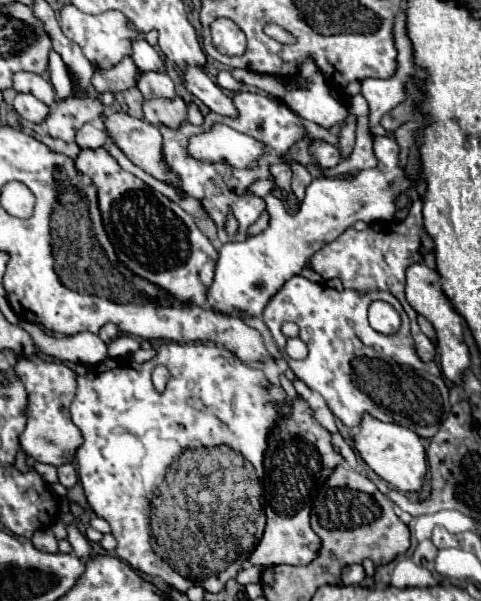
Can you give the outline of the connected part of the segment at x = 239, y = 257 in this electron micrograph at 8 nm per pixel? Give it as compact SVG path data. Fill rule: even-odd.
M375 136L373 150L379 160L377 168L361 170L351 178L314 179L307 186L305 202L295 216L291 216L285 210L282 200L272 194L276 188L273 182L255 182L251 186L251 192L265 198L267 212L271 216L269 226L265 232L243 242L229 242L221 246L215 280L207 292L207 302L211 304L211 308L221 314L239 318L261 316L269 298L283 286L283 282L299 274L309 264L309 258L311 254L315 254L315 250L333 242L357 220L363 220L367 224L391 222L395 214L395 198L403 192L401 182L405 182L405 172L397 164L399 146L395 140L387 140L387 136Z

